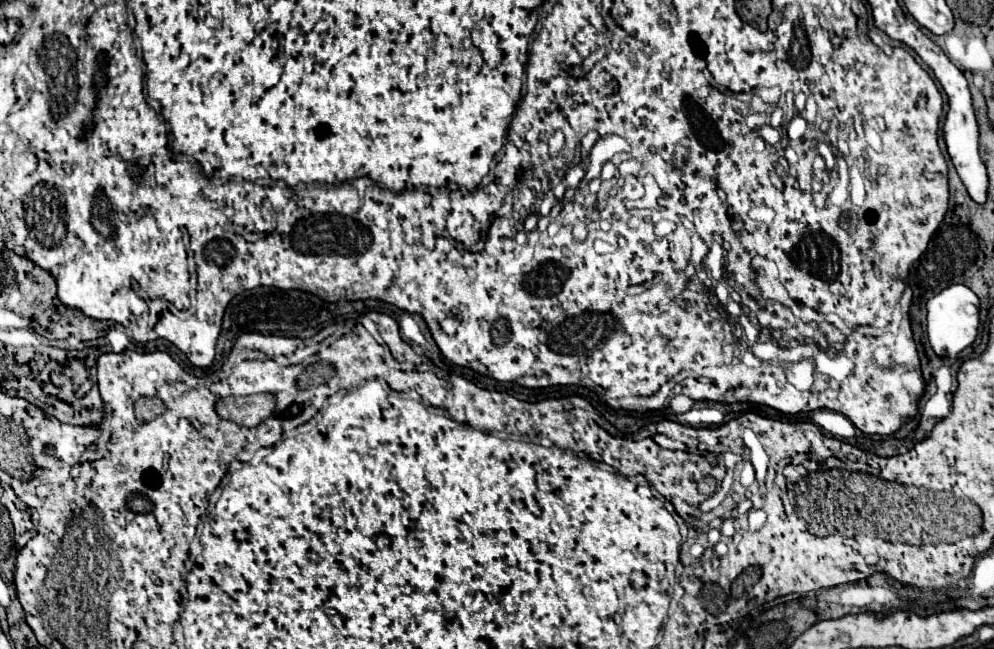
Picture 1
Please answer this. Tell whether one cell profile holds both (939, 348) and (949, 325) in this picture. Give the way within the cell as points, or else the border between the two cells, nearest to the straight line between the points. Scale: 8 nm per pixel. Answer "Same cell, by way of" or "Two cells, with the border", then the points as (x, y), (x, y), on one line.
Same cell, by way of (938, 337)

